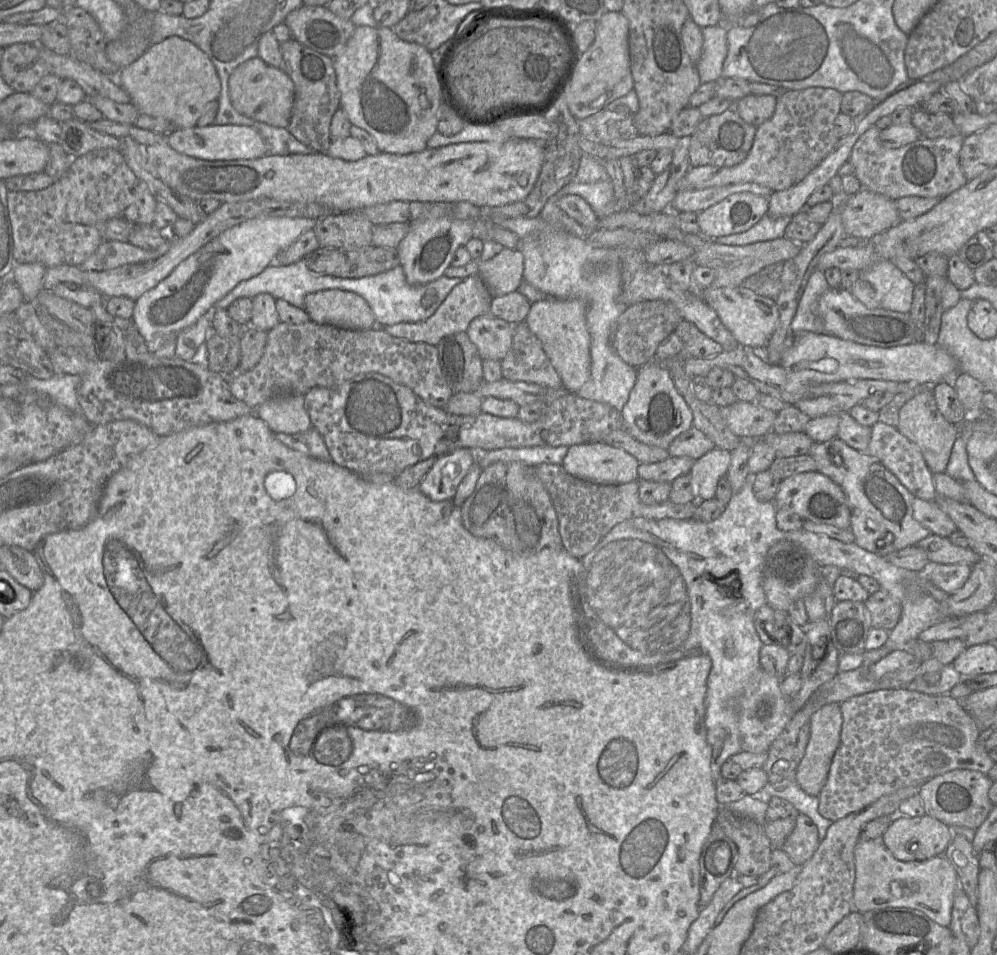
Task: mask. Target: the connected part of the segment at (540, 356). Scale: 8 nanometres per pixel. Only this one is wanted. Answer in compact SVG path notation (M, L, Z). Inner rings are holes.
M526 322L515 326L513 341L501 361L503 378L552 388L563 386L562 380L543 350L541 341Z

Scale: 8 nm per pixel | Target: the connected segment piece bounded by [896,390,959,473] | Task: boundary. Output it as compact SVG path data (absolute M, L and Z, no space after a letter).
M932 390L918 393L902 406L898 413L896 428L919 448L933 473L945 472L959 431L956 425L949 423L938 410Z

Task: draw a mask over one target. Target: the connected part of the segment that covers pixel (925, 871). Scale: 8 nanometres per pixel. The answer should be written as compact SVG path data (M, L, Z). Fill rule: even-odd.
M860 837L854 849L855 882L853 911L861 913L884 908L904 907L919 910L941 926L949 927L954 892L960 881L946 857L904 862L896 859L879 839Z

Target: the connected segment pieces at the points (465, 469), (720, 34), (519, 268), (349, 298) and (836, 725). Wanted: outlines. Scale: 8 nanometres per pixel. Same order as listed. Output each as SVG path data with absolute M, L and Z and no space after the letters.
M459 448L437 456L429 472L418 485L418 489L434 501L451 500L474 465L478 454L470 448Z
M709 26L701 28L703 48L700 59L695 63L701 84L722 77L722 67L727 55L728 28Z
M503 248L491 260L479 263L482 276L492 297L516 292L524 281L524 257L517 249Z
M328 289L310 293L305 298L310 320L347 330L369 330L375 316L367 301L357 293Z
M832 702L819 708L810 719L810 737L805 754L795 770L796 780L809 795L818 796L826 783L833 756L840 744L843 717L839 704Z

